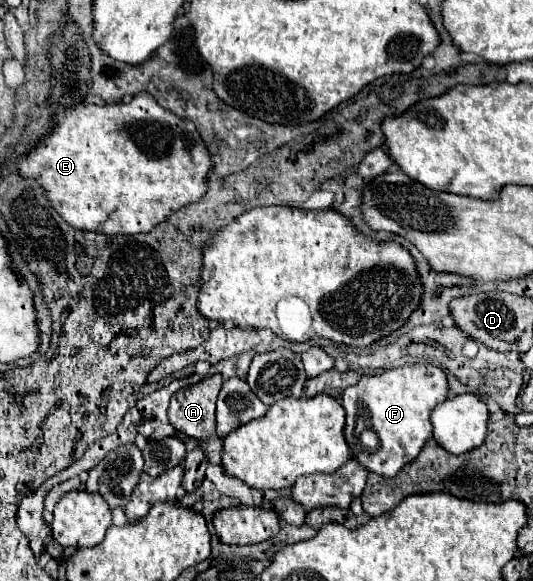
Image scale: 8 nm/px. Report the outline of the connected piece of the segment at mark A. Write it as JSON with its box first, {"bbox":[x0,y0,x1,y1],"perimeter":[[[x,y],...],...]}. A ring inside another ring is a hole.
{"bbox":[168,374,222,440],"perimeter":[[[214,374],[210,378],[204,378],[198,384],[186,386],[178,390],[168,408],[170,424],[192,438],[198,440],[210,440],[214,438],[216,430],[216,398],[222,388],[222,376]]]}

